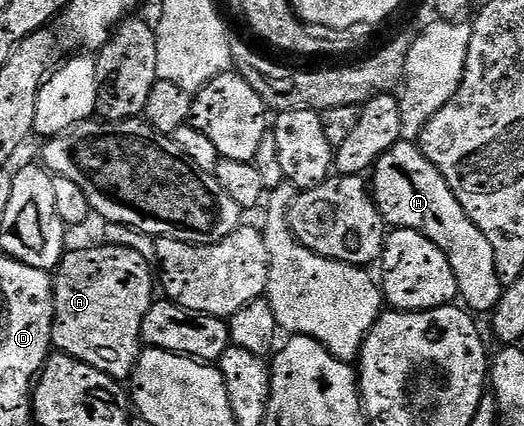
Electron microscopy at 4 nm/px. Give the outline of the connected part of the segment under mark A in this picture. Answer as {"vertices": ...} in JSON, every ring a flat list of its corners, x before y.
{"vertices":[[100,244,87,250,64,252,58,269,54,270,55,318,51,328,51,344,58,352,89,363,89,367,97,367,97,371,105,371,105,375,127,379,135,372,135,364,139,362,143,317,156,300,157,281,153,276,152,262,137,251,127,246]]}

